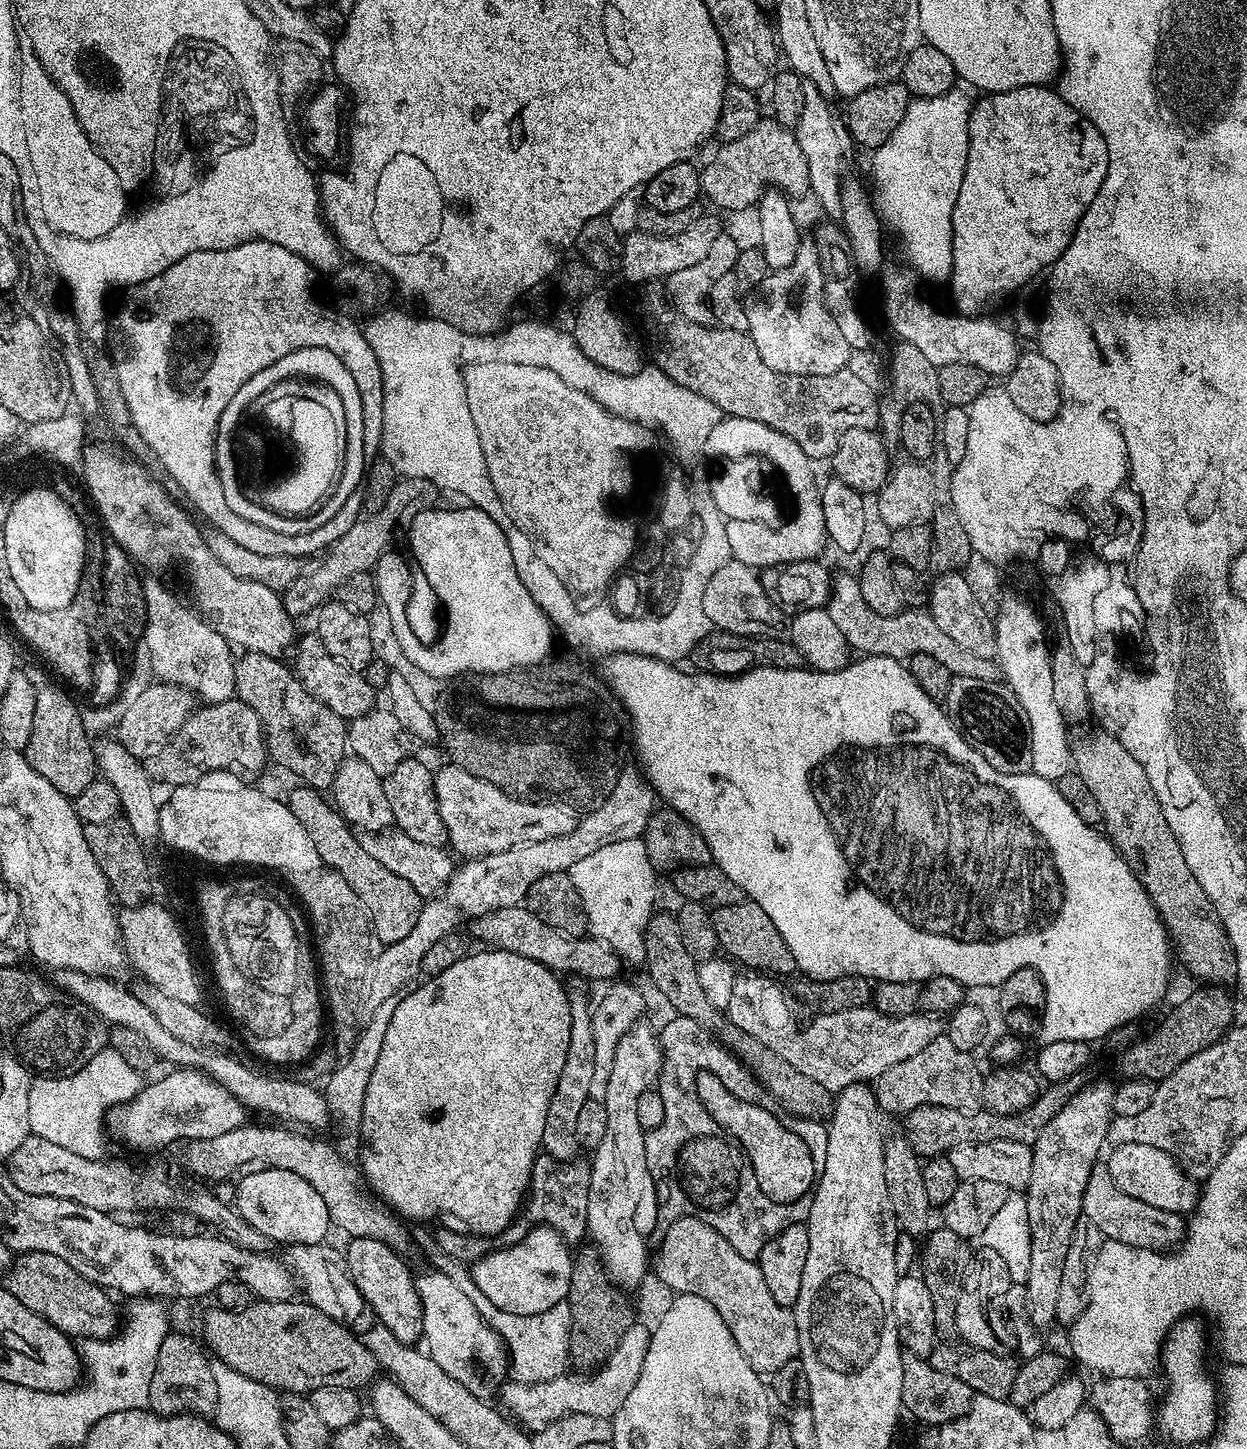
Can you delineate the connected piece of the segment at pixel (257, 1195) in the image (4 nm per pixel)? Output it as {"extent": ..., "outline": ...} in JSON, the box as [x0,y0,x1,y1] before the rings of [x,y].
{"extent":[234,1166,318,1246],"outline":[[[267,1166],[245,1172],[248,1173],[241,1178],[240,1185],[236,1188],[234,1207],[246,1223],[254,1226],[258,1234],[266,1234],[268,1240],[280,1246],[317,1243],[318,1201],[314,1186],[310,1186],[306,1178],[298,1178],[298,1174],[290,1174],[290,1170]]]}

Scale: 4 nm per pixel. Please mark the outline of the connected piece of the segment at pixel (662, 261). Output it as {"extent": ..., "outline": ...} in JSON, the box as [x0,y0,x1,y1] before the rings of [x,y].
{"extent":[619,214,722,286],"outline":[[[706,214],[694,222],[694,226],[686,226],[682,234],[677,236],[655,236],[642,231],[629,232],[623,237],[624,249],[620,255],[619,271],[635,286],[643,286],[649,282],[663,281],[678,270],[686,270],[686,266],[694,266],[694,262],[702,262],[706,258],[714,238],[722,234],[722,228],[712,214]]]}

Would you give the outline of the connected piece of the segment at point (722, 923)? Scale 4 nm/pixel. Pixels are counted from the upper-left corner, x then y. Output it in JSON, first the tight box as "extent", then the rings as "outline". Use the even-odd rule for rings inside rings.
{"extent":[712,898,797,978],"outline":[[[745,898],[738,902],[738,906],[715,909],[712,912],[712,925],[714,934],[718,934],[719,951],[741,969],[773,978],[784,978],[780,976],[788,976],[797,971],[794,954],[790,954],[790,946],[786,946],[782,934],[778,934],[778,926],[770,922],[766,910],[762,910],[762,906],[753,900]]]}

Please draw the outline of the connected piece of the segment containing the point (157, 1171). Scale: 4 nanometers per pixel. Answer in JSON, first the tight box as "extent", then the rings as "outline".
{"extent":[6,1134,176,1214],"outline":[[[35,1134],[26,1138],[18,1150],[9,1156],[6,1163],[10,1178],[14,1178],[14,1186],[26,1190],[26,1194],[66,1198],[70,1202],[78,1202],[82,1206],[90,1206],[99,1212],[124,1214],[120,1212],[140,1212],[143,1208],[168,1208],[176,1200],[176,1184],[172,1176],[164,1168],[131,1168],[128,1164],[115,1164],[109,1158],[91,1160],[82,1158],[82,1154],[74,1154],[66,1150],[66,1146],[58,1146],[58,1142],[46,1142],[46,1138]]]}

